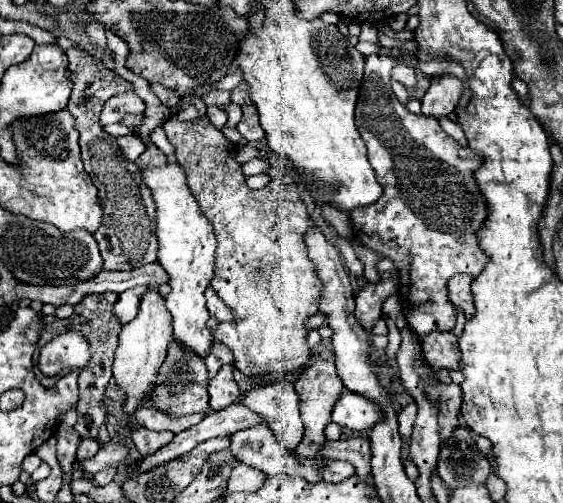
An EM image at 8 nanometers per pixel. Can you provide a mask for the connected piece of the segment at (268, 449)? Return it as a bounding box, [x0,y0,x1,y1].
[231,424,321,482]

